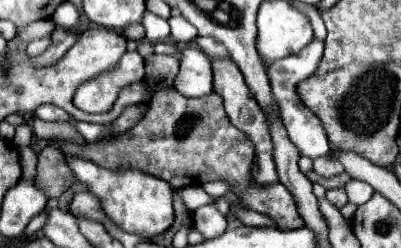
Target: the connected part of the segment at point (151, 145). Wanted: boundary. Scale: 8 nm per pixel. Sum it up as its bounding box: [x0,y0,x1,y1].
[62,89,304,229]

